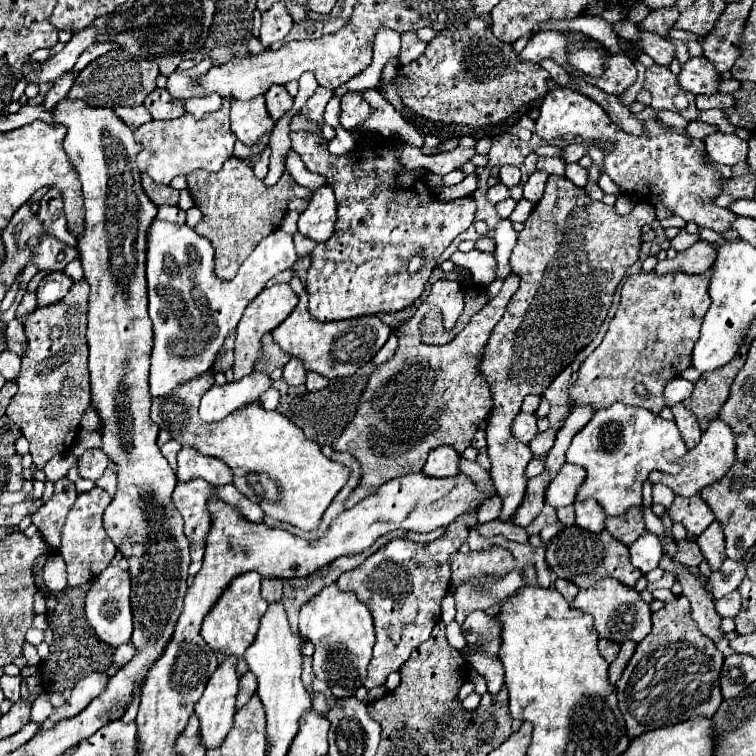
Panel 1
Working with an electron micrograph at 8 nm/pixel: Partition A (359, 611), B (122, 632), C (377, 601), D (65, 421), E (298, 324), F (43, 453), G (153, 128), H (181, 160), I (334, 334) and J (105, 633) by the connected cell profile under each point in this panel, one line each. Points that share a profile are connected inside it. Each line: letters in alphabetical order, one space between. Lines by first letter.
A
B J
C
D F
E I
G H

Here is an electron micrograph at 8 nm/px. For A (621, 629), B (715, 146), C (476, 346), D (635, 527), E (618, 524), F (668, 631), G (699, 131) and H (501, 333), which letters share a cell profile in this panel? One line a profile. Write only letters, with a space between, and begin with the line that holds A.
A
B
C
D E
F
G
H

